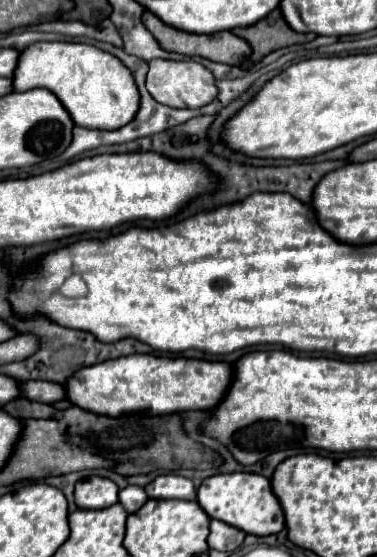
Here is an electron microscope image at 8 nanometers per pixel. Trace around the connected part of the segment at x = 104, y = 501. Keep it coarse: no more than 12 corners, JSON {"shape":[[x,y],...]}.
{"shape":[[90,476],[76,482],[80,508],[116,504],[120,490],[112,480]]}

